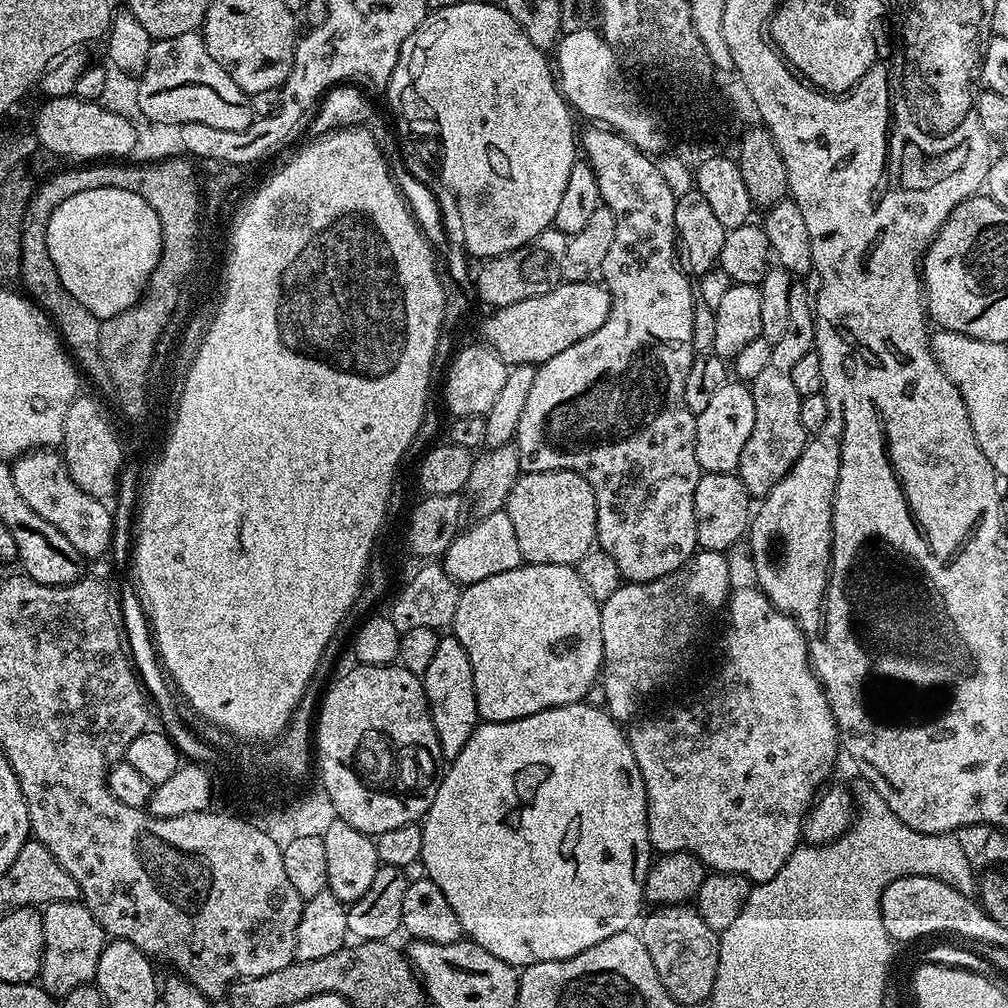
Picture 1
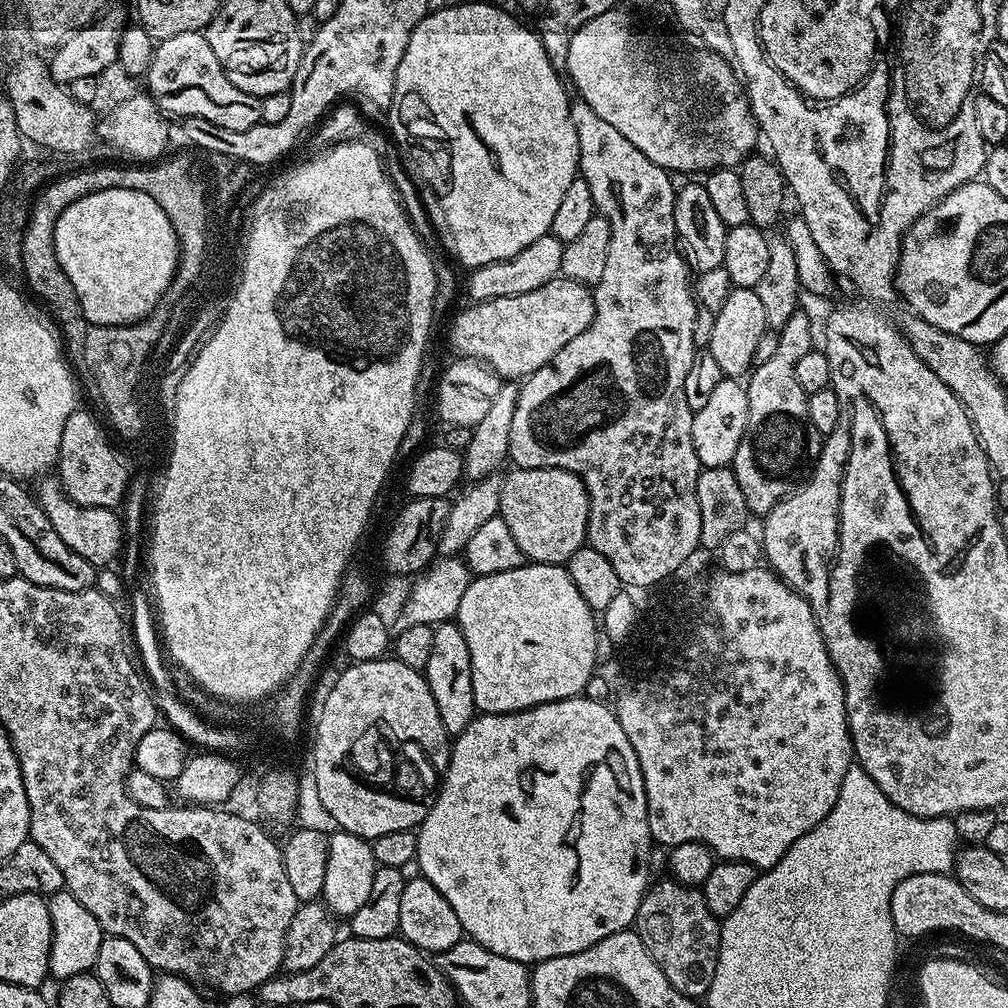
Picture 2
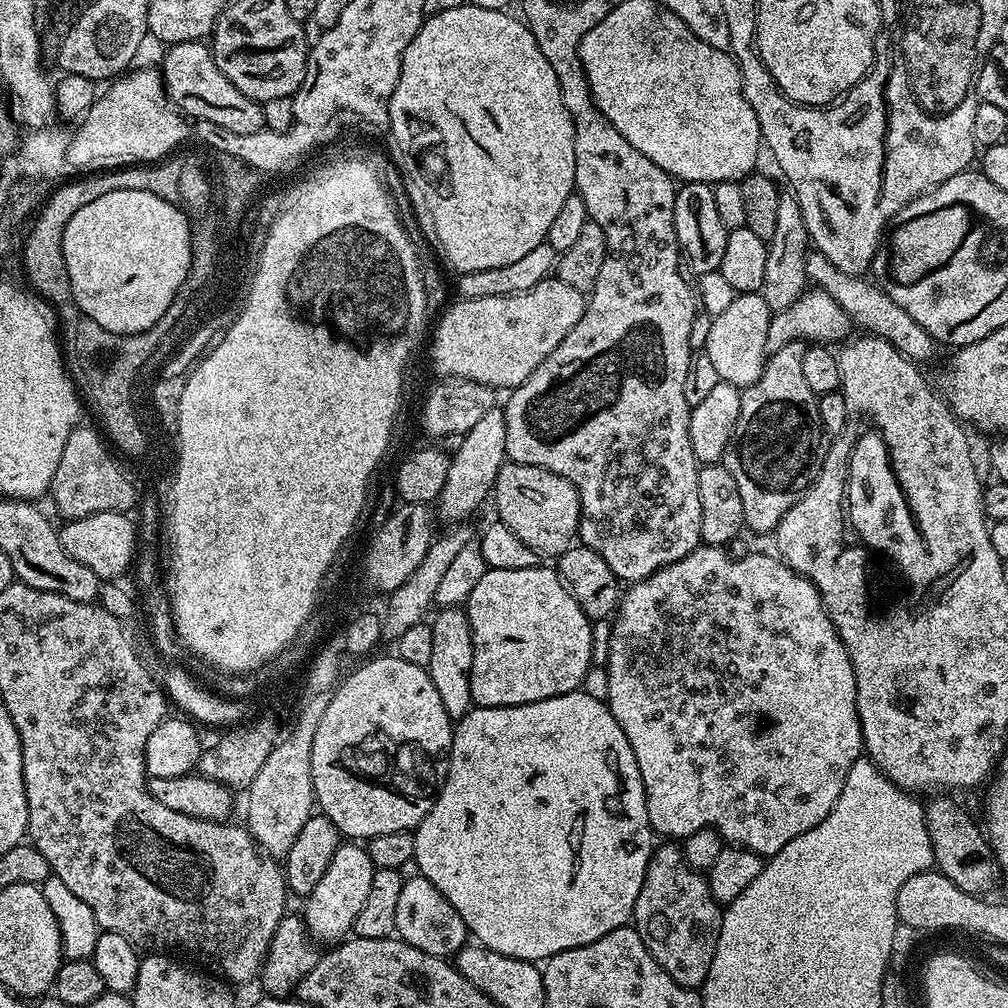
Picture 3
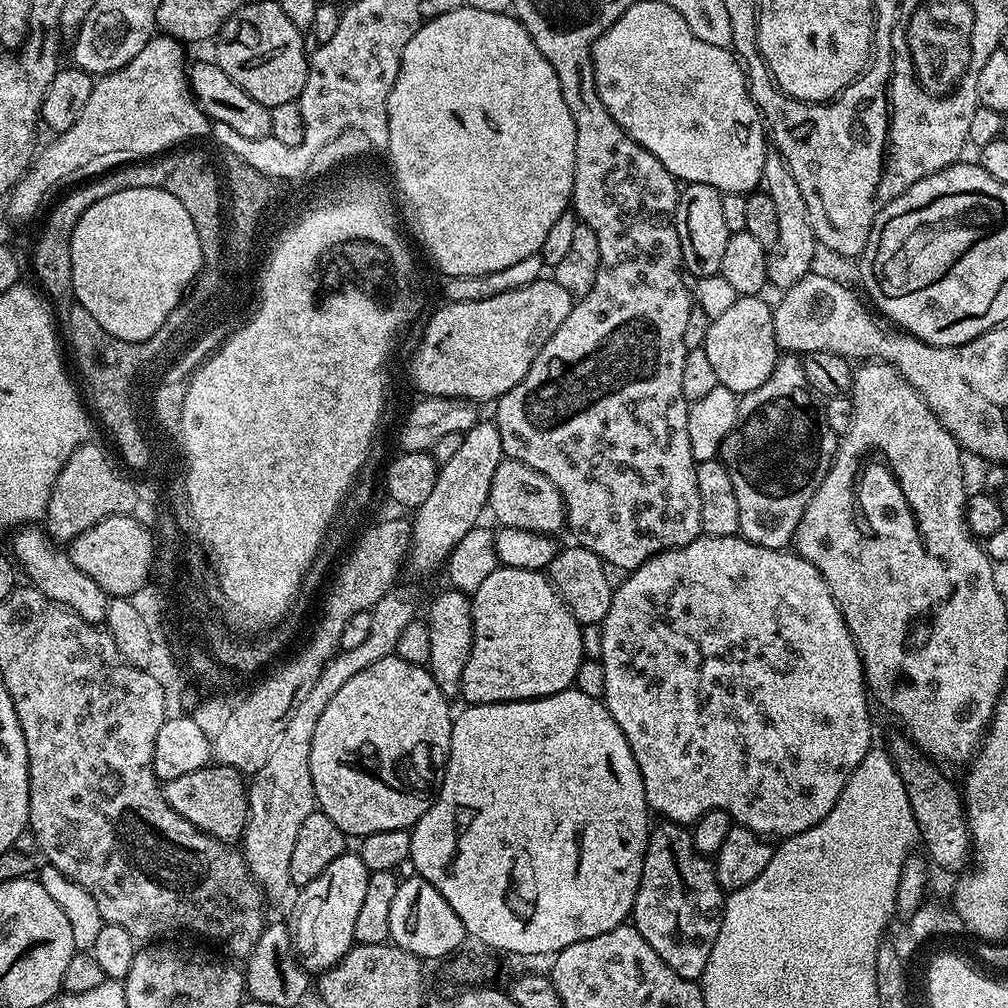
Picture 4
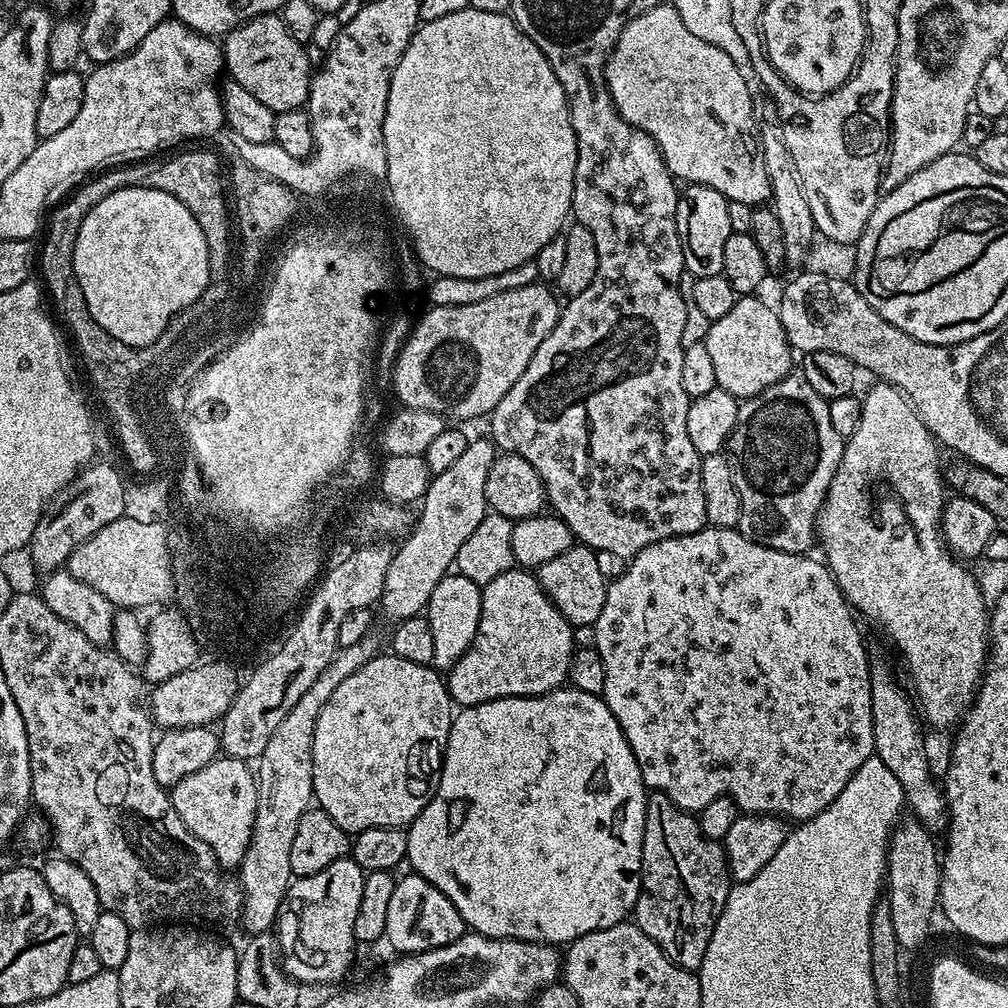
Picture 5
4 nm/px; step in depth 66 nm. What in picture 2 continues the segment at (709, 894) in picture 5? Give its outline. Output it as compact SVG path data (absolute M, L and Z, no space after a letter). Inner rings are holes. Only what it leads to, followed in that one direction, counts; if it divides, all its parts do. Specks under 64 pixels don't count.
M665 878L657 884L655 881L645 892L638 906L634 930L678 994L704 998L710 990L710 982L714 982L714 966L718 966L720 925L710 906L706 906L699 887Z

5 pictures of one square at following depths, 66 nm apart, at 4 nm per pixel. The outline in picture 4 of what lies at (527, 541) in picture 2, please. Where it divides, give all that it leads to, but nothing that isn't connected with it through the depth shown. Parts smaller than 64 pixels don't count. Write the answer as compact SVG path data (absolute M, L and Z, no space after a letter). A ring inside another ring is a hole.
M507 458L501 460L498 470L494 470L487 511L496 515L497 525L518 530L556 534L566 524L564 500L554 482L550 482L550 478L546 478L538 470Z

